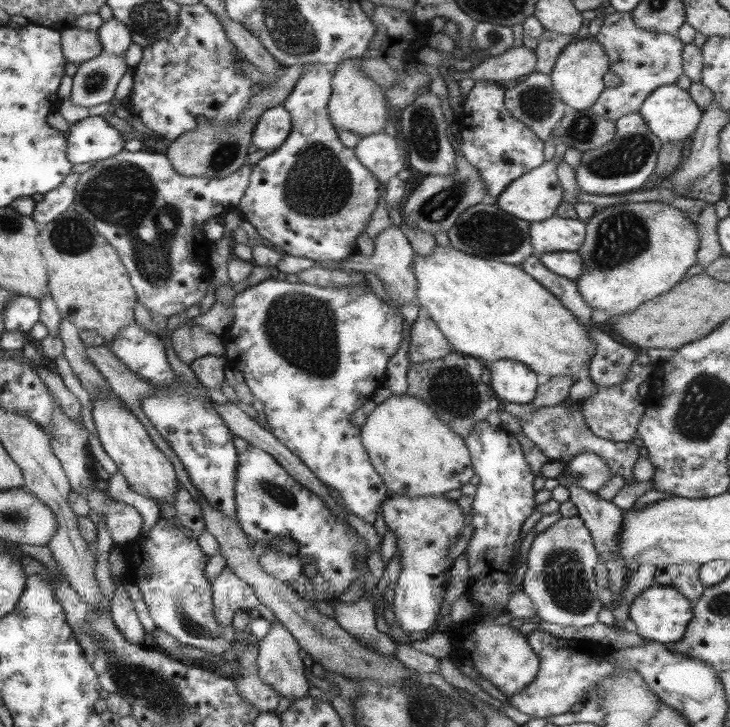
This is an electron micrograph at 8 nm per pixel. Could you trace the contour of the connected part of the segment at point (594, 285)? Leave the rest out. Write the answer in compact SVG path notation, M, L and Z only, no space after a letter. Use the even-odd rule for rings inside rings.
M639 202L603 207L585 220L584 242L576 250L582 260L581 272L574 283L579 297L589 309L607 312L613 320L635 311L641 304L667 292L673 284L681 281L685 271L696 264L698 248L698 231L690 224L686 213L673 208L673 205Z

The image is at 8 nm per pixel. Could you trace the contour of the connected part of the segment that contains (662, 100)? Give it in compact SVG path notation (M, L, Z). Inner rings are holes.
M671 83L662 84L660 87L654 88L649 92L641 101L637 111L646 122L649 130L662 144L682 144L685 138L691 136L692 132L695 130L703 110L691 100L691 97L685 89L681 89L675 83Z

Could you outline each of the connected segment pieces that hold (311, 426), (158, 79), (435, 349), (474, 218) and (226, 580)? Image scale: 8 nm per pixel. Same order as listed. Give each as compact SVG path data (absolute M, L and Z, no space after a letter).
M268 278L258 282L255 285L243 289L235 294L233 301L233 318L227 331L223 336L224 351L222 356L225 359L225 366L229 370L235 370L242 374L247 388L249 388L253 399L257 398L263 403L264 422L269 426L269 432L275 436L275 439L285 446L289 452L292 452L297 458L325 485L329 486L339 494L343 500L343 506L353 516L361 518L367 524L373 524L377 518L377 506L386 497L389 492L386 490L381 477L374 471L370 463L368 454L361 445L361 436L359 436L359 427L350 423L350 415L354 410L363 406L371 400L374 391L385 385L385 364L398 348L401 340L402 315L397 311L387 307L385 303L376 298L366 284L354 284L350 288L329 288L315 285L306 285L305 283L291 283L284 280L273 280Z
M190 4L190 5L180 5L180 11L178 12L178 25L173 34L169 35L169 38L165 40L158 40L152 43L149 47L145 46L142 49L142 57L137 63L136 67L132 70L132 87L130 89L129 95L131 96L128 103L126 104L130 113L133 116L137 116L139 120L143 123L145 128L149 128L159 134L162 138L166 138L169 141L176 139L181 133L190 131L196 124L199 118L207 119L211 121L214 125L226 125L227 123L236 123L236 118L240 113L240 110L245 106L249 97L253 94L253 84L243 78L238 74L238 68L236 68L236 62L234 60L239 56L239 52L236 52L236 48L228 42L225 38L225 33L223 32L221 23L213 16L203 4Z
M419 310L413 323L410 325L410 339L408 341L409 365L443 358L453 352L448 340L441 334L435 323Z
M486 202L475 204L461 212L453 226L447 230L450 246L458 251L489 260L495 259L505 264L517 265L532 255L529 244L529 223L503 212Z
M226 566L211 584L212 613L219 626L227 626L233 614L239 609L253 613L263 611L262 604L257 600L253 589L239 580Z

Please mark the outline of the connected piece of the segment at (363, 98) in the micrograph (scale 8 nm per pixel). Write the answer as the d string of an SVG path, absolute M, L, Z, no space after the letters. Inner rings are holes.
M362 56L349 57L336 65L330 80L331 94L326 106L329 120L334 128L344 128L360 137L384 133L382 128L389 112L384 99L385 92L358 67L358 62L362 62Z

